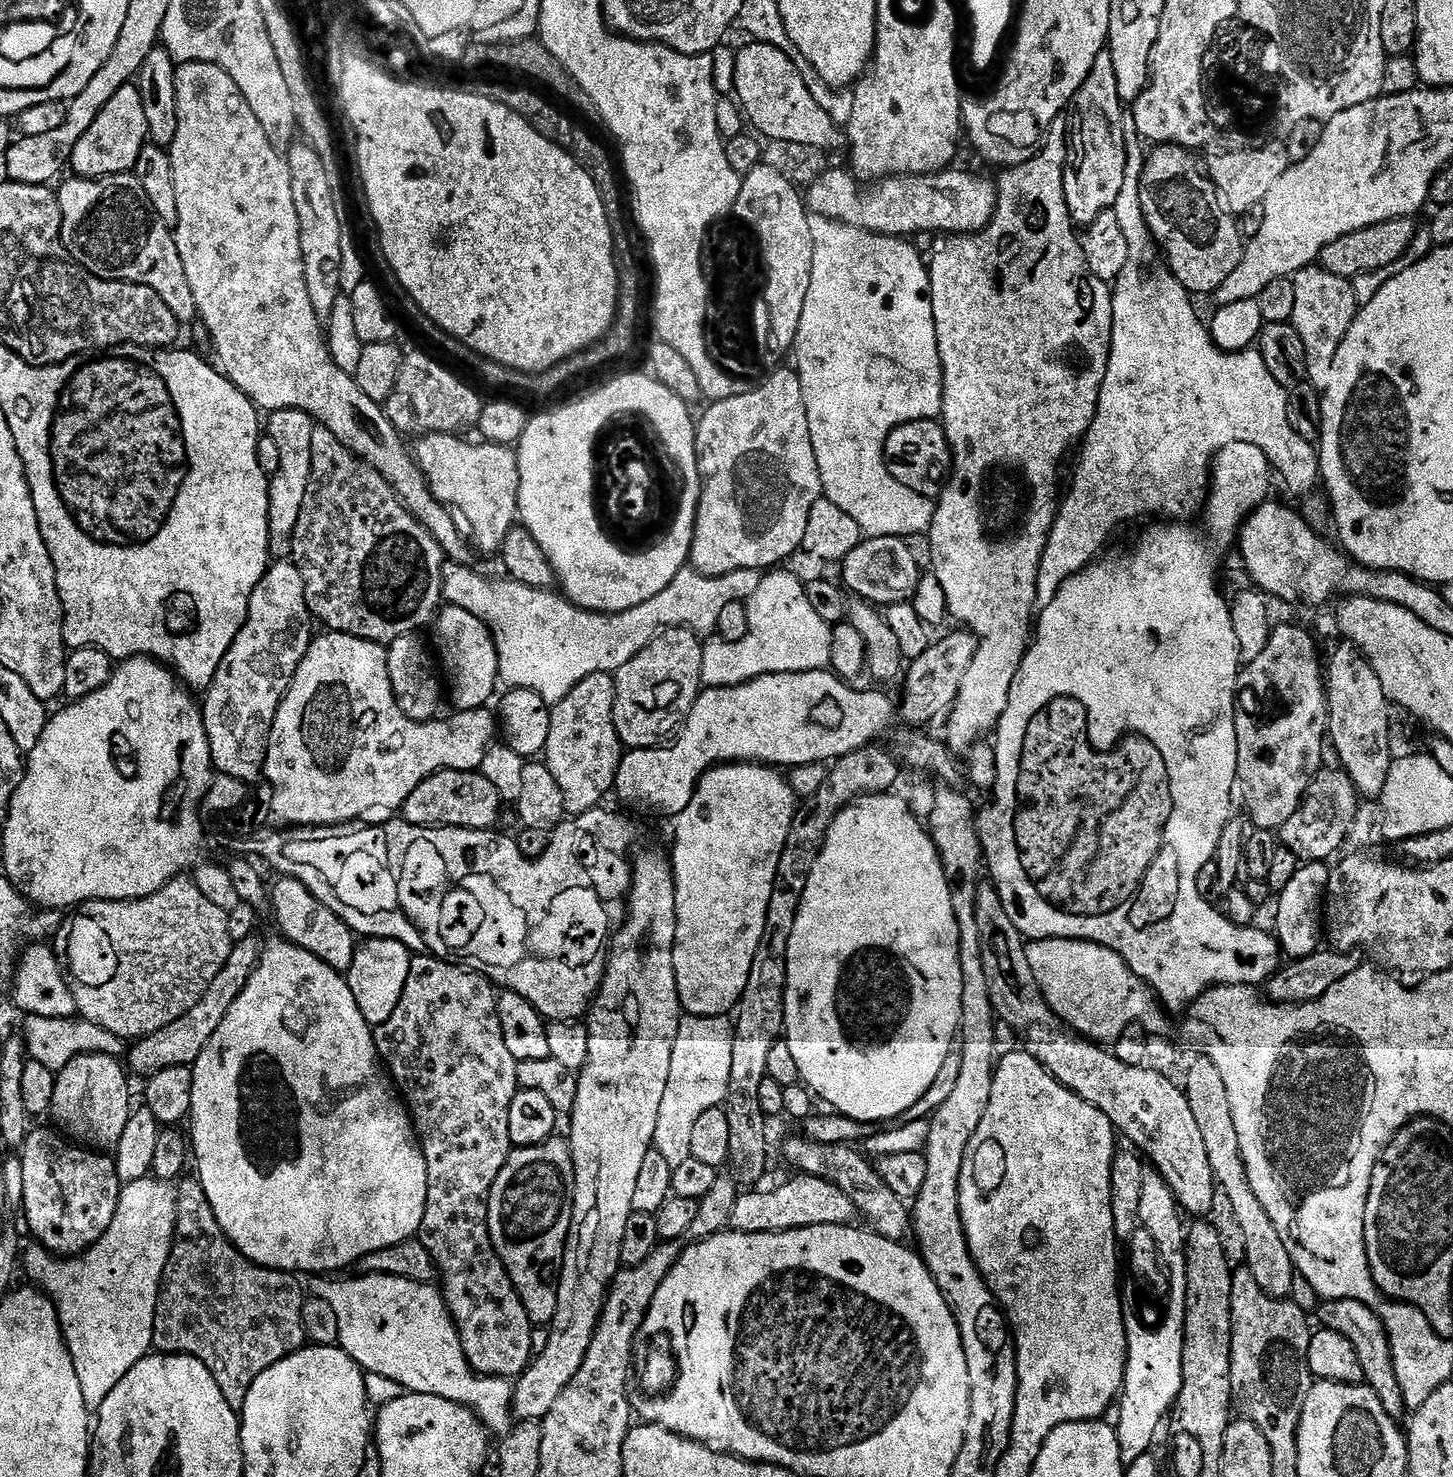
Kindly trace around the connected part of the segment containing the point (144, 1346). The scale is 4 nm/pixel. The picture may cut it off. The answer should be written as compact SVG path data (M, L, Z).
M151 1175L124 1184L120 1189L118 1210L114 1214L114 1222L110 1222L110 1230L106 1230L104 1237L94 1247L87 1248L79 1256L61 1258L35 1242L29 1243L25 1252L23 1249L22 1272L54 1302L64 1345L72 1355L78 1383L82 1385L82 1398L86 1398L89 1413L99 1413L110 1390L114 1390L114 1386L126 1378L129 1370L153 1351L156 1299L160 1296L164 1267L172 1253L172 1239L176 1237L177 1191L175 1183L157 1180Z

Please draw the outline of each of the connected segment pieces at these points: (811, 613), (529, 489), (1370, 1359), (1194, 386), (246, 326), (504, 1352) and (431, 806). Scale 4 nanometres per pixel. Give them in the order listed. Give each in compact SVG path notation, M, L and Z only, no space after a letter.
M768 570L758 582L758 590L746 603L750 630L746 638L738 642L726 642L718 634L703 641L701 681L709 688L725 688L745 684L758 676L782 674L783 672L805 672L806 670L827 669L832 662L832 629L833 625L822 622L820 615L810 606L803 590L792 592L792 576L784 570Z
M628 372L625 376L616 376L609 384L604 384L601 388L596 388L593 392L588 392L585 396L580 396L577 400L572 400L569 404L564 404L561 408L554 409L553 412L544 412L541 416L533 415L529 419L520 443L515 449L516 461L518 462L518 478L520 479L520 485L518 486L518 520L522 527L534 538L534 542L538 542L538 546L542 546L542 554L546 554L546 558L550 558L550 566L554 570L563 595L567 596L579 608L584 608L587 612L625 612L634 606L642 606L642 602L650 602L650 598L654 598L654 594L662 594L662 590L666 590L666 586L670 586L670 582L674 582L678 570L682 570L689 563L692 555L692 539L694 538L694 526L696 525L698 502L700 501L700 485L702 483L700 479L700 458L696 454L697 421L694 416L692 420L692 411L693 409L688 403L682 398L678 398L678 394L674 394L674 390L662 386L662 382L658 382L655 376L651 374L643 376L640 372Z
M1330 1300L1319 1305L1318 1319L1329 1332L1342 1334L1354 1346L1358 1354L1358 1366L1364 1375L1363 1383L1378 1394L1378 1402L1382 1402L1382 1410L1390 1414L1390 1418L1397 1422L1403 1421L1406 1416L1402 1390L1398 1386L1398 1376L1394 1374L1394 1358L1390 1350L1388 1332L1384 1323L1380 1321L1375 1308L1370 1308L1357 1300Z
M1131 118L1124 121L1124 141L1126 142L1126 178L1122 178L1122 194L1118 194L1116 199L1115 211L1118 214L1118 226L1122 226L1122 230L1126 234L1126 242L1128 243L1128 265L1122 270L1122 274L1118 274L1118 278L1114 282L1112 288L1112 345L1110 346L1110 358L1106 366L1106 378L1100 387L1100 397L1098 398L1098 406L1094 414L1094 422L1088 428L1088 433L1085 434L1080 448L1080 461L1076 464L1076 477L1072 480L1072 489L1059 501L1056 510L1056 521L1048 535L1048 541L1044 547L1042 554L1042 562L1038 566L1038 578L1036 579L1036 603L1043 606L1049 604L1056 597L1058 590L1067 580L1074 574L1078 573L1084 567L1093 563L1101 555L1100 552L1104 548L1104 543L1108 540L1108 535L1111 534L1112 528L1119 526L1123 520L1132 520L1135 516L1140 516L1143 512L1160 512L1164 511L1165 517L1173 518L1178 522L1188 522L1193 518L1192 515L1199 513L1206 503L1206 493L1210 488L1210 469L1212 461L1215 460L1217 454L1226 446L1234 442L1250 442L1254 446L1263 448L1269 464L1272 465L1272 471L1277 477L1284 479L1284 484L1299 498L1306 498L1317 491L1320 479L1320 457L1317 449L1314 447L1313 441L1302 438L1295 430L1290 422L1290 414L1288 413L1288 389L1283 388L1278 382L1278 378L1274 378L1274 374L1270 374L1270 370L1266 370L1266 362L1262 358L1262 354L1255 347L1245 348L1243 352L1225 352L1220 345L1212 341L1211 331L1207 327L1196 328L1196 308L1192 305L1193 297L1185 290L1182 285L1176 281L1176 277L1167 270L1161 272L1152 272L1148 276L1148 272L1142 265L1151 258L1152 252L1148 249L1150 245L1150 233L1148 231L1148 223L1142 214L1142 202L1140 201L1140 175L1144 169L1144 161L1146 159L1146 148L1142 143L1142 137L1138 126Z
M206 62L180 64L176 69L176 101L178 102L178 130L170 149L170 155L174 166L174 194L178 194L178 218L174 225L178 258L182 258L182 270L186 270L186 279L190 282L190 290L194 290L194 302L199 323L208 331L210 344L216 347L216 356L220 359L221 364L219 367L224 375L232 381L234 387L249 396L257 409L263 410L265 413L281 412L287 408L309 412L319 427L330 430L330 434L334 434L334 438L338 438L338 442L342 442L342 446L346 446L355 456L362 458L370 466L374 466L374 470L378 470L378 474L382 474L382 478L386 478L386 482L390 482L390 486L396 491L410 515L422 526L426 526L426 530L438 542L438 546L449 561L471 565L473 549L466 536L466 541L464 541L457 517L441 504L430 490L428 477L424 475L420 465L417 464L413 449L409 445L408 448L404 445L405 437L388 421L383 407L375 404L370 398L366 398L366 394L362 394L362 390L358 390L353 373L338 370L338 366L330 354L325 329L322 327L321 320L314 314L314 306L310 306L310 294L306 294L306 274L302 262L298 206L294 206L294 186L290 186L290 170L287 159L281 153L276 152L274 146L270 146L270 138L266 138L266 130L262 130L262 122L258 122L258 118L254 118L254 110L250 110L250 102L246 102L246 98L242 98L238 86L234 86L234 78L230 78L230 74L226 74L226 70L222 70L216 64L207 64Z
M416 954L412 958L410 978L406 978L406 990L402 990L402 998L398 1002L394 1014L390 1014L390 1018L386 1018L386 1022L375 1025L374 1035L379 1059L386 1065L391 1079L398 1089L399 1095L411 1115L412 1126L416 1130L420 1146L424 1149L424 1157L428 1167L428 1197L426 1198L426 1214L422 1218L418 1238L422 1242L422 1246L426 1246L430 1258L436 1264L444 1300L448 1304L448 1312L452 1316L452 1321L456 1324L462 1342L462 1350L468 1359L468 1365L482 1376L516 1378L528 1367L533 1359L532 1330L534 1326L526 1314L526 1306L522 1306L520 1296L516 1293L516 1287L512 1285L512 1279L508 1276L504 1263L500 1261L500 1255L494 1250L492 1239L488 1233L488 1195L492 1193L492 1184L498 1178L502 1166L506 1166L508 1157L514 1151L514 1145L510 1142L510 1102L516 1097L518 1091L516 1083L518 1061L514 1058L514 1054L510 1054L510 1050L506 1047L506 1042L502 1038L502 1026L496 1013L497 999L497 989L488 977L481 976L479 972L467 966L461 966L448 958L441 958L431 954Z
M435 772L426 778L406 798L402 816L407 823L425 826L443 826L446 828L479 828L488 830L500 816L502 801L498 790L485 776L475 772Z

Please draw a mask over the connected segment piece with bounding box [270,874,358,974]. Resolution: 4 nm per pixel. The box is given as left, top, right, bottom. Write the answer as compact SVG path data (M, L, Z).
M288 874L277 880L280 881L270 888L270 909L276 915L279 935L291 944L297 944L299 948L310 950L310 954L322 958L322 962L329 964L334 971L347 973L358 947L358 940L352 929L337 912L314 898L312 891L295 876Z

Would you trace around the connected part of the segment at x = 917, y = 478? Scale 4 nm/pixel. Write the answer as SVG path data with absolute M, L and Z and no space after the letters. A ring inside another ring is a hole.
M939 419L911 420L898 425L884 443L884 454L889 470L902 486L910 486L910 490L929 498L939 497L944 491L946 477L952 467L952 448Z

